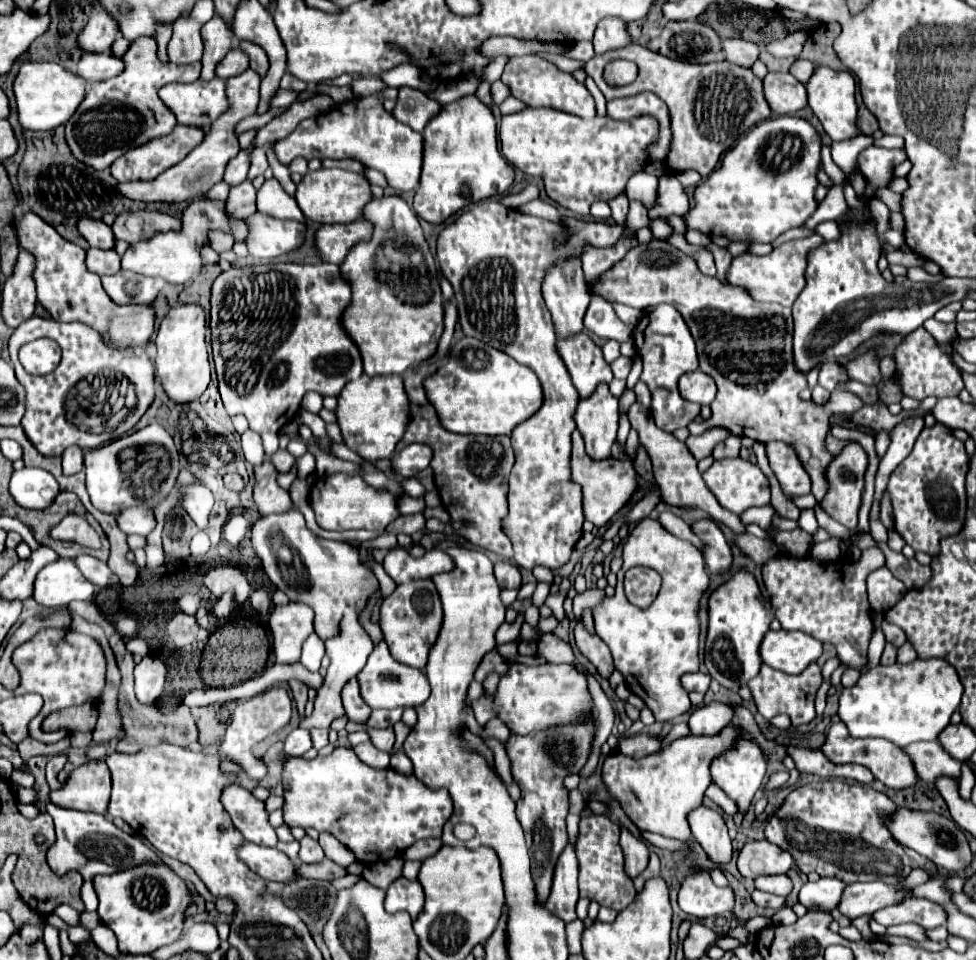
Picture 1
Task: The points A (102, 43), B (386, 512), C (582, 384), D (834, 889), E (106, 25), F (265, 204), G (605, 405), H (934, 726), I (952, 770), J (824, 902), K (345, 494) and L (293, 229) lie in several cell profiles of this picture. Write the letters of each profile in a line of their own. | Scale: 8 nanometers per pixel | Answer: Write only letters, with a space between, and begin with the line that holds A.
A E
B K
C
D J
F
G
H
I
L

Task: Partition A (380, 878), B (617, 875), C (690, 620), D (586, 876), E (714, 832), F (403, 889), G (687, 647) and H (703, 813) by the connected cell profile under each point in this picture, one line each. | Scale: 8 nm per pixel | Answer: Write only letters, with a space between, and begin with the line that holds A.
A
B D
C G
E H
F

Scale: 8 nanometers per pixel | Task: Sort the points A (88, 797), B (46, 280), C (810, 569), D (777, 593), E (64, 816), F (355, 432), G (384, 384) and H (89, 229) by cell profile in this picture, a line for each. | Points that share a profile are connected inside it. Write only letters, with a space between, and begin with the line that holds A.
A
B
C D
E
F G
H

